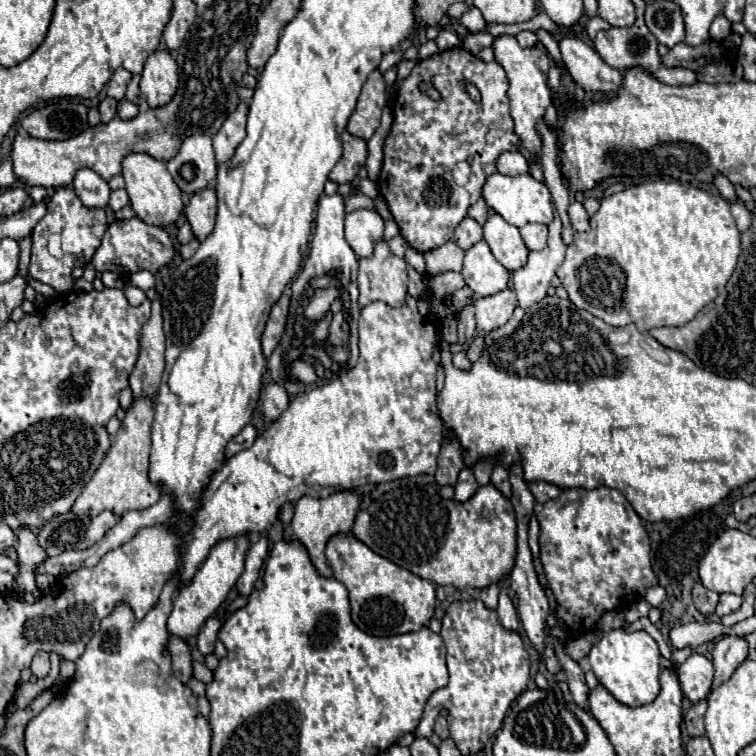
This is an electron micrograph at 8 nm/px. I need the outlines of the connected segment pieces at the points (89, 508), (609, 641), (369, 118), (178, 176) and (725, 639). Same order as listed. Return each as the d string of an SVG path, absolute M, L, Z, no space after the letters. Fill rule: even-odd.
M150 398L134 400L132 408L126 412L126 418L120 424L120 430L98 466L92 480L82 488L72 512L76 516L98 516L102 510L112 510L116 516L122 516L128 510L144 510L156 504L162 496L158 484L148 480L148 450L150 450L150 426L154 416L154 402Z
M612 630L604 632L602 638L592 646L590 664L600 680L600 684L622 704L626 706L642 706L652 702L660 692L660 650L656 640L640 630L640 632L626 632L626 630Z
M378 70L370 72L362 94L358 98L356 110L352 112L346 130L352 136L370 140L380 126L380 112L386 106L386 82Z
M190 136L184 140L180 154L168 160L168 172L186 194L206 188L216 178L216 158L210 136Z
M722 636L716 646L714 646L714 682L712 682L712 690L718 688L720 684L724 684L724 680L728 680L728 676L732 676L732 672L744 662L744 658L748 656L748 644L744 638L740 636Z

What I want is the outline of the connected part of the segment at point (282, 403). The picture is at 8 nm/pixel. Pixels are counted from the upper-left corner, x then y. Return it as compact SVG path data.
M268 384L264 388L264 396L262 396L262 404L264 404L264 416L268 420L276 420L286 408L288 408L290 396L286 392L286 388L282 384Z

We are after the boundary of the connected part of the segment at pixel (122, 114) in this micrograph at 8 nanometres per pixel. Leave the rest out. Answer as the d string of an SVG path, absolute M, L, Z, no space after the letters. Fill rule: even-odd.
M122 100L122 102L120 102L118 118L122 118L122 120L130 120L130 118L134 118L136 114L138 114L138 106L136 106L136 104L132 104L132 102L128 102L128 100Z

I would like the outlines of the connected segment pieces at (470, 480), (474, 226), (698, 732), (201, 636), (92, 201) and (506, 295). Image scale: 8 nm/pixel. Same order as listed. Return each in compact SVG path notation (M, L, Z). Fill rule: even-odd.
M464 468L464 470L460 472L460 476L458 476L456 486L454 486L454 490L456 490L454 498L456 498L458 502L466 502L466 500L476 492L476 488L478 488L478 482L476 482L472 470L470 470L470 468Z
M466 216L466 218L458 224L458 228L456 228L456 232L454 232L454 242L456 242L462 250L468 250L468 248L472 248L476 242L480 242L480 240L482 240L482 226L480 226L474 218Z
M700 700L690 706L684 714L684 726L690 736L703 736L705 734L704 714L706 714L706 700Z
M212 616L212 620L206 620L206 624L200 628L198 632L198 650L208 656L214 652L214 642L216 642L216 634L220 630L222 622L218 616Z
M82 168L74 178L74 192L88 208L106 208L110 198L108 182L90 168Z
M506 288L498 294L476 298L476 326L480 332L490 332L498 326L504 326L516 308L516 294L514 290Z

